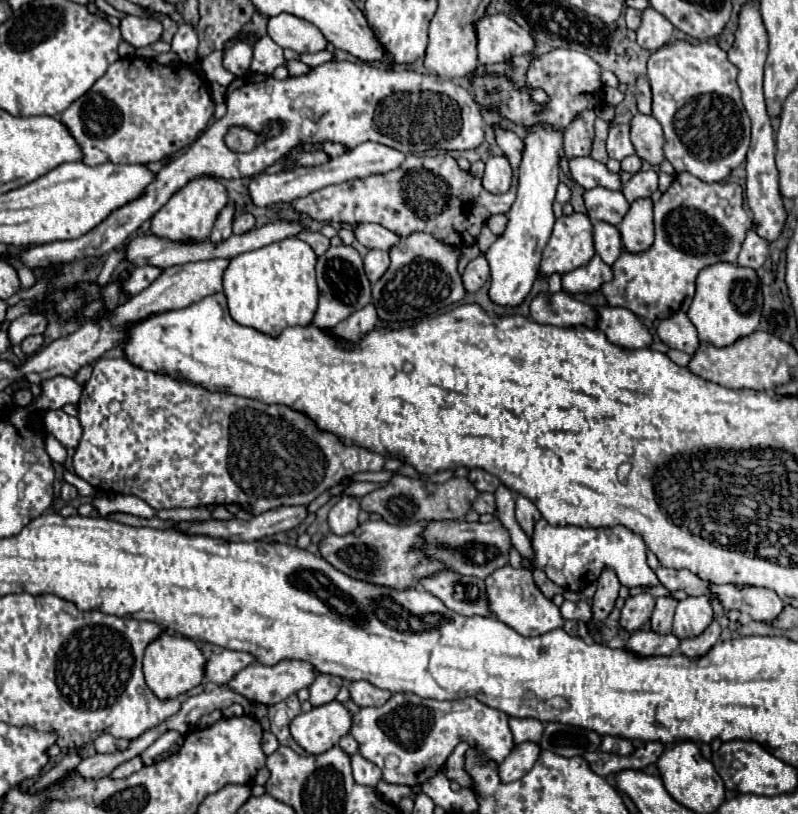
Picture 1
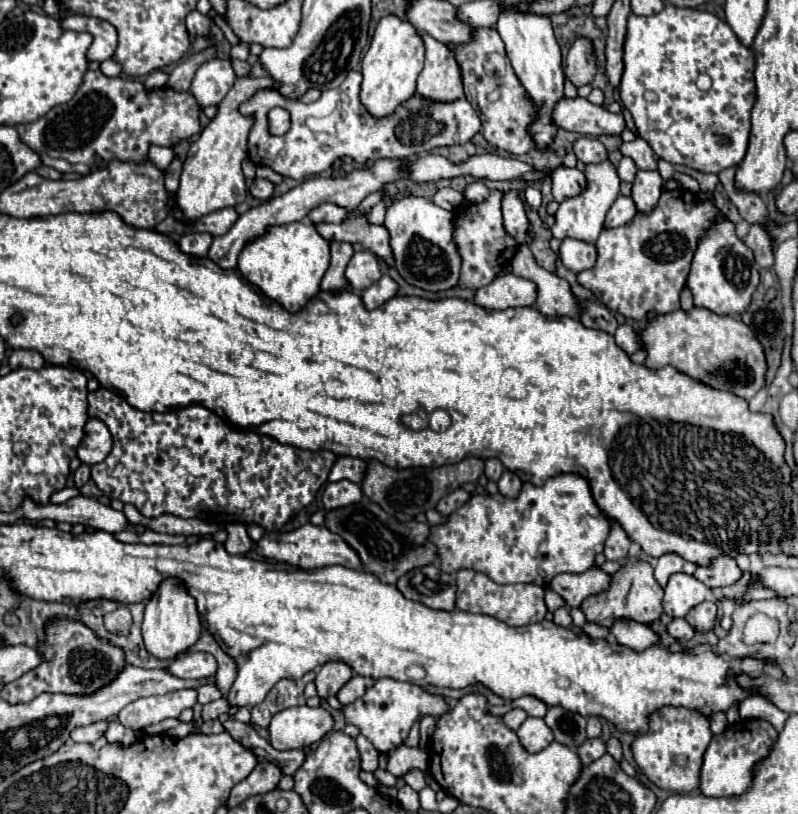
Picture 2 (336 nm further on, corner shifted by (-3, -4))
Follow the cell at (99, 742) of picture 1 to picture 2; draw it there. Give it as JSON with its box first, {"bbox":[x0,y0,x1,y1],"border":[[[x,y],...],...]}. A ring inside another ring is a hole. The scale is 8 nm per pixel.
{"bbox":[72,721,108,743],"border":[[[100,721],[100,723],[92,723],[88,727],[78,727],[72,731],[72,739],[76,743],[94,743],[96,739],[100,739],[108,729],[108,723],[106,721]]]}

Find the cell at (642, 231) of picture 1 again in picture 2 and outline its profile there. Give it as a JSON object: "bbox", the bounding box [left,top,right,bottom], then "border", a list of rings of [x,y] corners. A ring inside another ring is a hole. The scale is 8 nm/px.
{"bbox":[632,171,662,213],"border":[[[638,171],[632,183],[632,201],[638,213],[650,213],[658,205],[662,193],[662,177],[658,171]]]}

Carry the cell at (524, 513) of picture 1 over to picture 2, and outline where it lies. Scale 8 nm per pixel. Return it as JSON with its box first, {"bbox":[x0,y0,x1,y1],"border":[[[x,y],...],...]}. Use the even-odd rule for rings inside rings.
{"bbox":[498,471,522,499],"border":[[[504,471],[504,475],[502,475],[500,481],[498,481],[498,489],[500,489],[500,493],[502,493],[504,497],[514,499],[514,497],[518,497],[518,493],[520,493],[520,489],[522,489],[522,481],[520,481],[520,477],[514,475],[512,471]]]}

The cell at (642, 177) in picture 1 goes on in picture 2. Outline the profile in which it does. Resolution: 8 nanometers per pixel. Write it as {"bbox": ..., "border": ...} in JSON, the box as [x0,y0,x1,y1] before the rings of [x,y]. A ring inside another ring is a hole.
{"bbox":[620,137,658,171],"border":[[[636,137],[632,143],[622,143],[620,153],[630,157],[636,163],[636,167],[642,171],[656,171],[658,169],[658,157],[642,137]]]}

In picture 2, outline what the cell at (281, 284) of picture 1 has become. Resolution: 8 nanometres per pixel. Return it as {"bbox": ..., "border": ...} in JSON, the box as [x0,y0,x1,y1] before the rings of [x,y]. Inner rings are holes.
{"bbox":[238,221,330,313],"border":[[[296,221],[280,227],[270,227],[264,237],[250,241],[238,257],[238,271],[266,293],[272,301],[278,301],[286,311],[298,313],[312,297],[320,293],[320,281],[330,263],[328,241],[318,235],[308,221]]]}

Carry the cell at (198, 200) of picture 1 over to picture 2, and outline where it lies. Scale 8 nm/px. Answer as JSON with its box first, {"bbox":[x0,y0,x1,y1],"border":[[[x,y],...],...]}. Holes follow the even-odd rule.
{"bbox":[176,77,272,225],"border":[[[270,77],[236,79],[234,87],[228,91],[228,95],[218,105],[218,115],[208,123],[208,127],[204,127],[198,141],[192,143],[192,149],[188,151],[188,157],[184,161],[180,189],[176,195],[178,209],[182,209],[186,223],[192,225],[194,221],[198,221],[198,217],[204,217],[206,213],[212,213],[212,211],[218,211],[224,207],[234,207],[238,203],[238,197],[246,193],[240,163],[248,151],[246,139],[248,139],[248,131],[252,127],[252,119],[242,117],[238,113],[238,105],[242,101],[250,99],[258,89],[268,89],[268,87],[272,87]]]}

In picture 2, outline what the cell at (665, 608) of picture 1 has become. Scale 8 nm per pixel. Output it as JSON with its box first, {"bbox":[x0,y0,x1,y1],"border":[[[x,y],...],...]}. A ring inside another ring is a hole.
{"bbox":[654,553,696,587],"border":[[[668,553],[668,555],[662,555],[658,559],[658,565],[654,569],[654,577],[660,583],[660,587],[666,587],[666,581],[670,579],[670,575],[674,575],[674,573],[690,573],[692,575],[694,569],[696,569],[694,563],[684,561],[676,553]]]}

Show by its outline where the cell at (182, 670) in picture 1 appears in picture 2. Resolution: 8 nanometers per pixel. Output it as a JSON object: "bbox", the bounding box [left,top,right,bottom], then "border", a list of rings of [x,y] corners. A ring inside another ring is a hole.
{"bbox":[142,579,202,659],"border":[[[178,579],[164,581],[154,593],[154,597],[146,601],[142,637],[148,653],[156,659],[176,659],[200,639],[200,633],[202,633],[202,619],[186,587]]]}

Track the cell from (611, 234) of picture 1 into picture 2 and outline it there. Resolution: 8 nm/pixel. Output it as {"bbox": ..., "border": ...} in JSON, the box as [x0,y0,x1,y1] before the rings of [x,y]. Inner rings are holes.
{"bbox":[604,195,636,229],"border":[[[620,195],[620,197],[612,203],[612,207],[610,207],[610,211],[608,211],[608,215],[606,215],[606,223],[604,223],[604,227],[606,227],[606,229],[622,227],[622,225],[626,225],[628,221],[632,221],[634,215],[636,215],[634,201],[632,201],[630,197]]]}

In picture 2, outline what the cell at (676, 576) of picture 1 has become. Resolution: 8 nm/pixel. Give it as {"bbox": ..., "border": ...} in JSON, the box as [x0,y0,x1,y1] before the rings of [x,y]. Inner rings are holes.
{"bbox":[550,567,612,607],"border":[[[592,567],[580,575],[564,573],[554,577],[554,581],[550,583],[550,589],[560,593],[570,607],[580,607],[586,597],[606,591],[610,587],[610,581],[612,581],[612,575]]]}

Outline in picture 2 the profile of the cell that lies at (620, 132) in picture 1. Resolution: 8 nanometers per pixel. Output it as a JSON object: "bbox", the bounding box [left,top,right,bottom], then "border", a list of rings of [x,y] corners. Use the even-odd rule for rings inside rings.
{"bbox":[574,137,608,163],"border":[[[580,137],[574,143],[574,153],[582,163],[602,163],[608,159],[608,149],[598,141],[590,137]]]}

